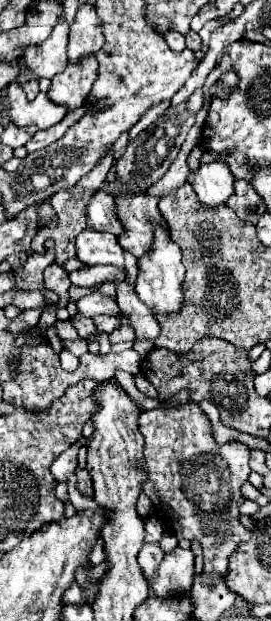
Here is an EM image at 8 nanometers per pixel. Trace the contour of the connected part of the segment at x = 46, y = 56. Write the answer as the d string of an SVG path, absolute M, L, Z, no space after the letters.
M60 16L60 22L56 24L48 40L24 52L24 64L28 66L28 70L32 70L38 78L54 78L56 74L64 72L64 68L68 66L68 32L70 26L66 24L64 16Z

